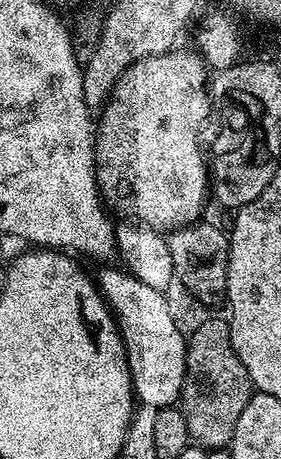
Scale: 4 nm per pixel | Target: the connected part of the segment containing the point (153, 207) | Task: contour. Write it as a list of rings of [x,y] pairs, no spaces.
[[[173,47],[167,53],[155,53],[149,57],[138,59],[117,79],[112,86],[112,94],[104,102],[98,113],[98,128],[94,133],[94,146],[96,152],[96,188],[100,191],[100,196],[106,202],[107,208],[121,209],[124,213],[130,213],[142,225],[173,226],[180,225],[181,222],[189,222],[197,217],[197,210],[200,210],[202,197],[210,197],[210,165],[200,154],[200,128],[210,117],[210,73],[204,70],[204,61],[196,53],[191,53],[188,49]]]

